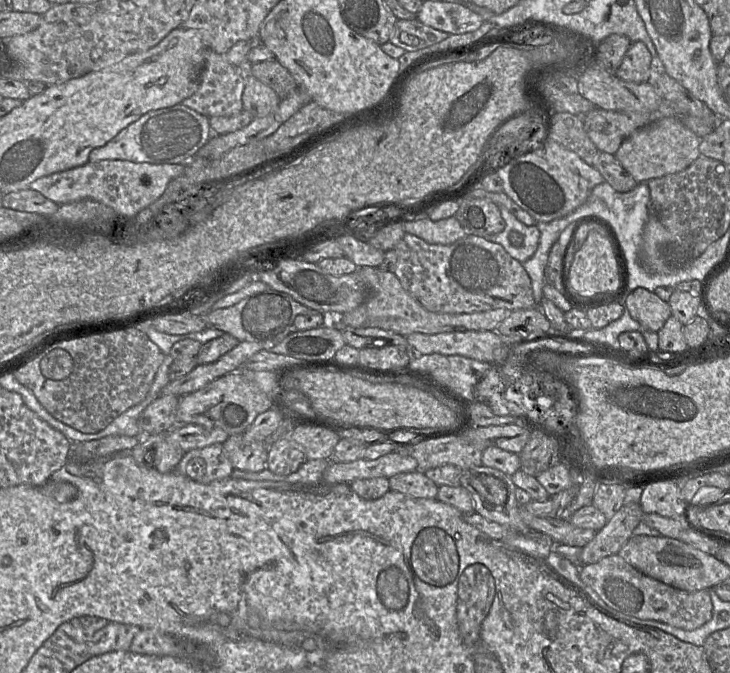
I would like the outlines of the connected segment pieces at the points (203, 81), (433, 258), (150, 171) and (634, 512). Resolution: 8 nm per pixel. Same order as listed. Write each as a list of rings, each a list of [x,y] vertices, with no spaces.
[[[207,48],[204,68],[200,75],[200,86],[192,96],[181,103],[208,118],[214,116],[231,117],[243,110],[242,94],[245,83],[246,62],[243,66],[234,66],[226,60],[225,54],[218,54]]]
[[[406,233],[394,247],[397,262],[394,274],[402,286],[427,310],[438,313],[473,313],[504,308],[509,311],[538,307],[532,283],[523,264],[511,257],[504,247],[477,235],[467,235],[450,245],[430,244]]]
[[[101,160],[41,177],[30,188],[59,205],[91,199],[111,207],[122,219],[134,217],[159,199],[170,181],[185,170],[181,163],[134,163],[127,160]]]
[[[640,503],[623,505],[582,548],[581,564],[595,563],[606,556],[618,554],[632,536],[643,515]]]

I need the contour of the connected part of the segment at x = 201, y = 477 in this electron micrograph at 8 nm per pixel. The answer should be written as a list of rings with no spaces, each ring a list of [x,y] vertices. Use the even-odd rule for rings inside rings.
[[[215,443],[185,452],[175,471],[196,482],[208,484],[231,477],[233,466],[223,445]]]

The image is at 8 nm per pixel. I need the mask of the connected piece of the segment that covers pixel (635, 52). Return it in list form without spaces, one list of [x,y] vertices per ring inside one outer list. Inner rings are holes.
[[[632,42],[615,75],[628,82],[652,82],[651,60],[651,53],[643,42]]]

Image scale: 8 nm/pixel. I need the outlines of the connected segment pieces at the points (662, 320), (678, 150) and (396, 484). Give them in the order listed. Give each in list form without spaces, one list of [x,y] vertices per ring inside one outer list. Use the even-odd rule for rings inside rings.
[[[637,288],[626,298],[626,306],[631,317],[645,330],[658,332],[672,315],[669,303],[654,292]]]
[[[674,117],[662,118],[627,137],[614,154],[637,183],[684,170],[699,156],[702,138]]]
[[[413,471],[399,473],[390,478],[390,490],[397,491],[414,498],[436,499],[438,487],[435,482],[425,476],[424,473]]]

